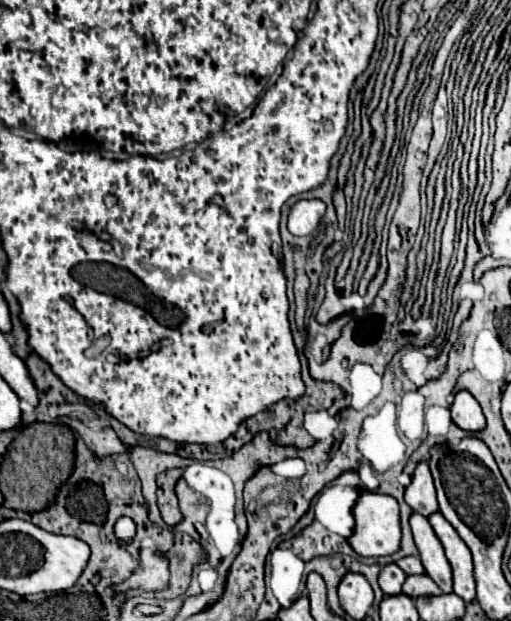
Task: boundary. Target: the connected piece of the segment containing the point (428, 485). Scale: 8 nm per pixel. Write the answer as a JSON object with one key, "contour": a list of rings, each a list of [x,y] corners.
{"contour":[[[420,462],[414,470],[412,482],[406,488],[406,504],[422,514],[424,518],[428,518],[430,514],[438,512],[438,500],[436,500],[436,488],[434,488],[434,480],[430,474],[430,468],[426,462]]]}

